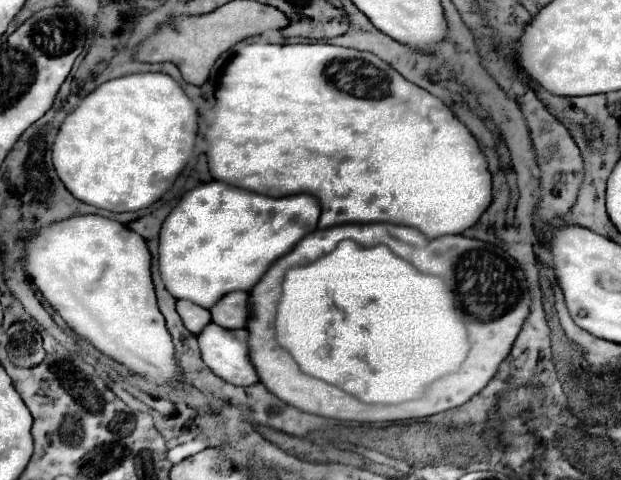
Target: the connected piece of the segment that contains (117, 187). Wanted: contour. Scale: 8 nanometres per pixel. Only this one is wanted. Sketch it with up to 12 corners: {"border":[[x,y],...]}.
{"border":[[166,73],[110,79],[62,121],[66,189],[156,203],[194,151],[196,103]]}

